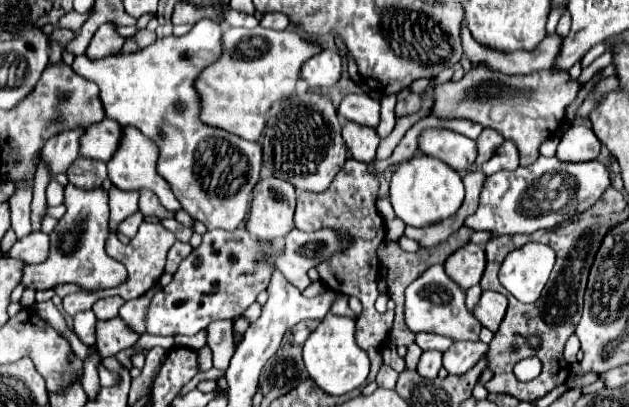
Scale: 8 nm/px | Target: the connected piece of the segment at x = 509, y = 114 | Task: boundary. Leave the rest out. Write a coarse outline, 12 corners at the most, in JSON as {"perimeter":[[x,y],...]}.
{"perimeter":[[473,65],[431,113],[511,139],[527,167],[585,83]]}

